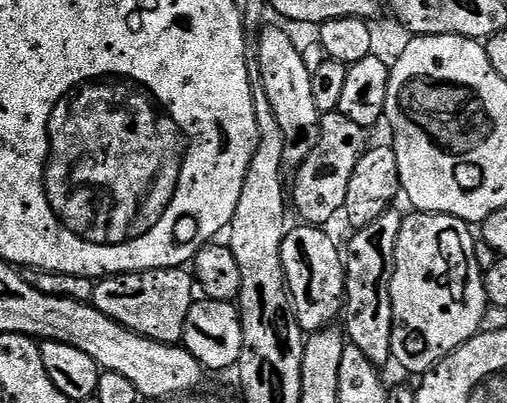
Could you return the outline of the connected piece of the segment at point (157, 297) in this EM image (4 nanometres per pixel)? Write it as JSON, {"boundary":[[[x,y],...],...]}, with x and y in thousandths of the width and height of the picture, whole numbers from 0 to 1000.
{"boundary":[[[369,667],[270,670],[266,680],[223,680],[195,692],[181,727],[179,757],[268,829],[296,844],[355,854],[363,844],[367,784],[375,784],[383,747],[379,720],[383,730],[383,690]]]}

